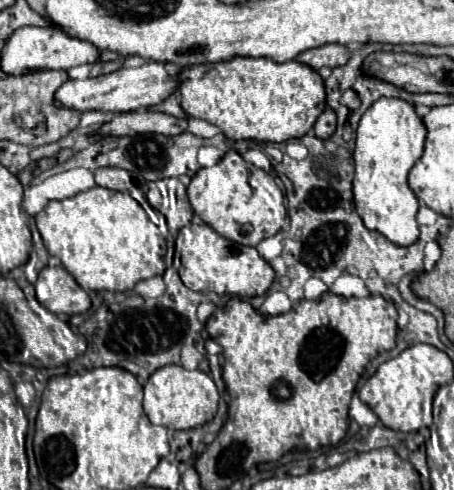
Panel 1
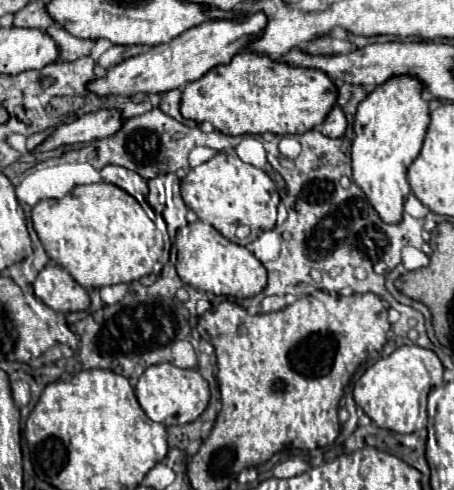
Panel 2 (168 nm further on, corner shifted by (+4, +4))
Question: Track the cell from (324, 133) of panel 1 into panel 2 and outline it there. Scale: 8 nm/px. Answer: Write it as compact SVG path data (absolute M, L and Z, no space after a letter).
M336 104L322 124L322 134L328 138L342 138L346 134L346 126L348 126L346 116L344 116L342 108Z

